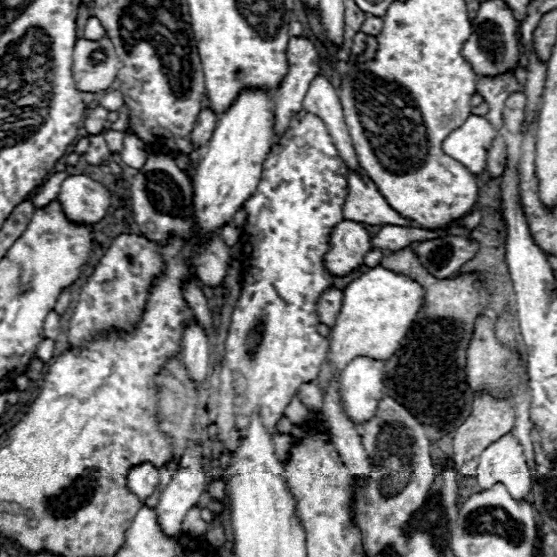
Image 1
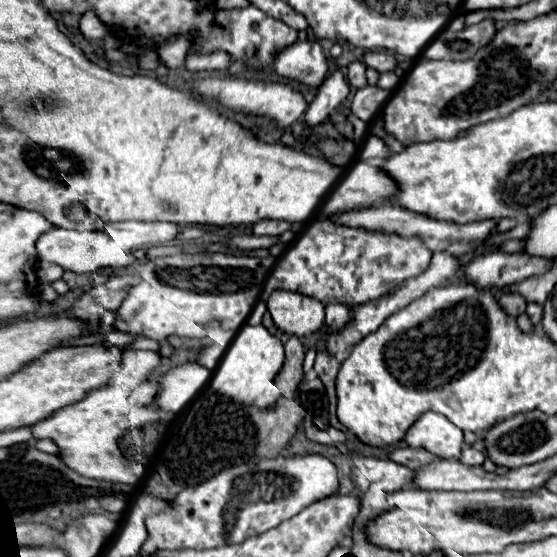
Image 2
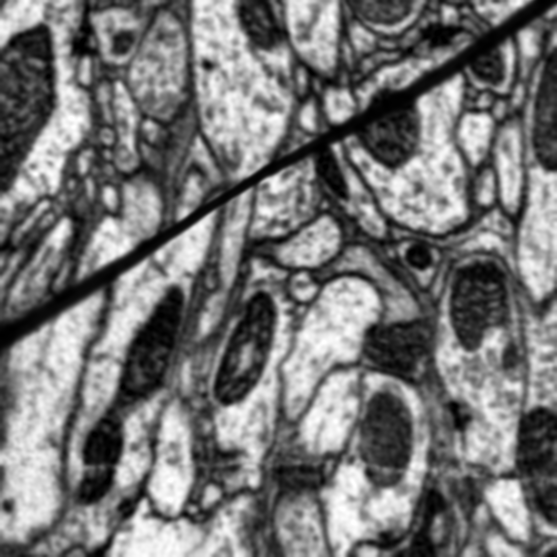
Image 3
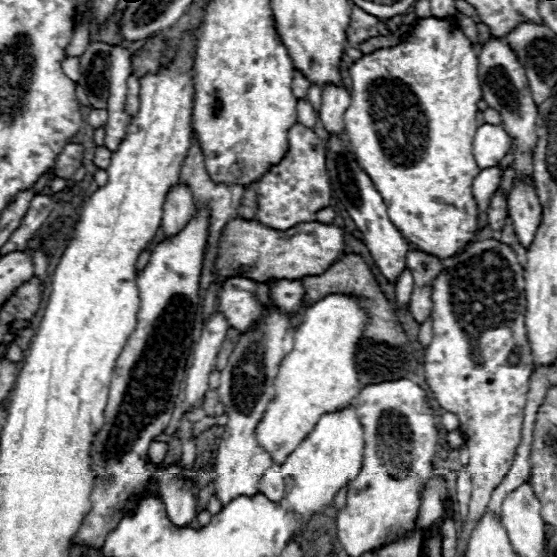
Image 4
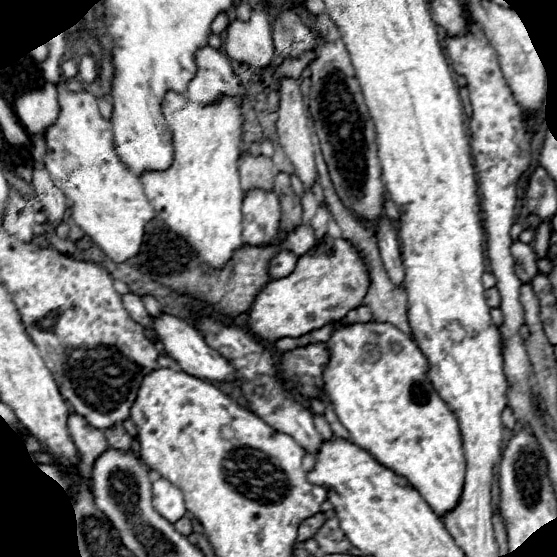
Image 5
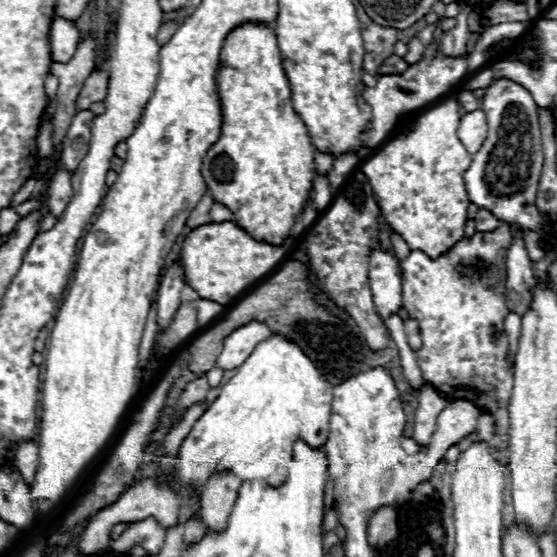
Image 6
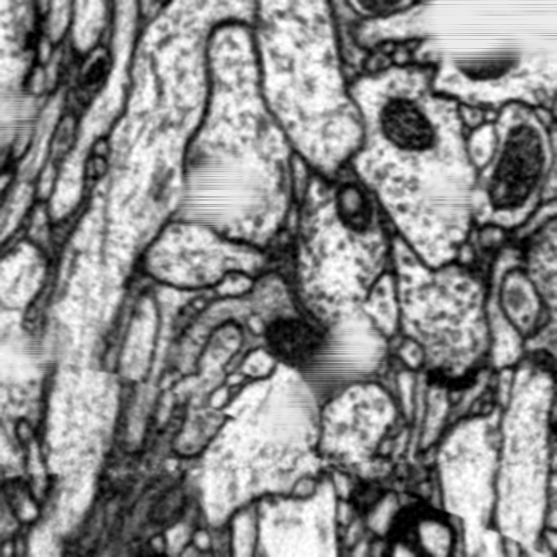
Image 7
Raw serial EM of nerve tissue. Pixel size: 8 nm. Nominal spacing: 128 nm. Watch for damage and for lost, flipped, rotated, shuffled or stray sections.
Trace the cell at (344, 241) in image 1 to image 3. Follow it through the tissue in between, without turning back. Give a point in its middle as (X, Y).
(313, 245)

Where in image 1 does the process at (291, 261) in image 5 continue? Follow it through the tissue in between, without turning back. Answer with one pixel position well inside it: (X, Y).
(329, 305)

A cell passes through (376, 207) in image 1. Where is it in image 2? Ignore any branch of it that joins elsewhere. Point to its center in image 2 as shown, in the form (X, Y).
(335, 316)

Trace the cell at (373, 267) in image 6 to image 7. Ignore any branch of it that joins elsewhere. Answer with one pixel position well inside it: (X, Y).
(383, 304)

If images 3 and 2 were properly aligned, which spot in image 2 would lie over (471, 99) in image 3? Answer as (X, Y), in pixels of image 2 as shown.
(468, 437)

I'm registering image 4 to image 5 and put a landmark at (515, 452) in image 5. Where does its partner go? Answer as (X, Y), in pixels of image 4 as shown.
(165, 8)

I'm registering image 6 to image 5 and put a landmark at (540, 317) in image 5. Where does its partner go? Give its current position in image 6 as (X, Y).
(82, 119)

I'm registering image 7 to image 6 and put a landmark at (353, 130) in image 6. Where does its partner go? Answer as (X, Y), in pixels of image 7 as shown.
(332, 112)

